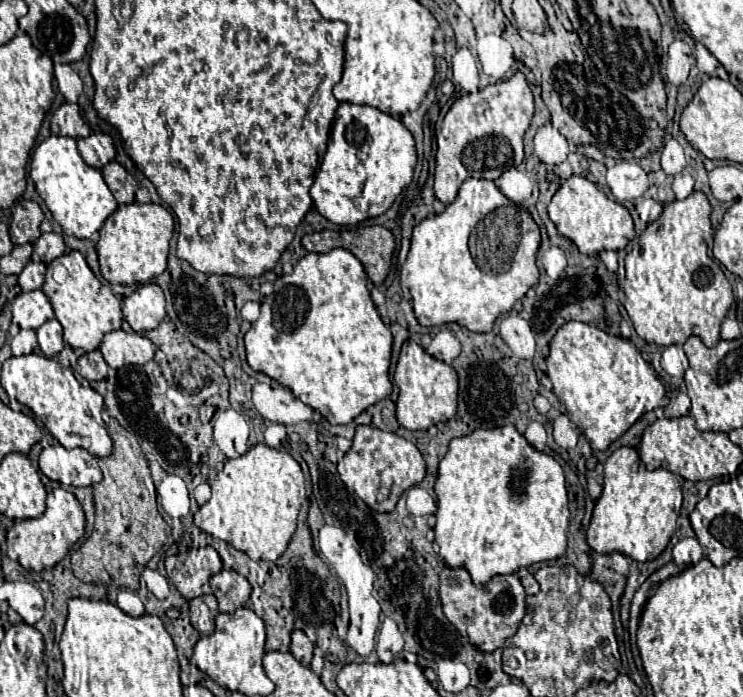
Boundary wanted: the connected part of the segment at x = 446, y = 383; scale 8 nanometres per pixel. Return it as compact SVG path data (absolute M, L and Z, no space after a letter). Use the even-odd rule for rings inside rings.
M406 340L402 344L394 378L400 388L400 396L396 402L396 416L404 428L426 430L432 424L450 420L456 414L456 400L458 400L456 370L450 364L428 356L428 352L414 340Z

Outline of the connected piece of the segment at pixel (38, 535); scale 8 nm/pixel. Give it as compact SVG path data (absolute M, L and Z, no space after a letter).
M54 488L46 500L46 512L38 518L16 522L6 534L7 556L26 570L44 570L66 558L70 548L84 536L84 510L76 496L64 488Z

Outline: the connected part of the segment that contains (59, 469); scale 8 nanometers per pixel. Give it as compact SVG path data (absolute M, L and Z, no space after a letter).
M52 444L40 454L40 470L64 486L92 486L102 480L98 458L84 448L66 450Z

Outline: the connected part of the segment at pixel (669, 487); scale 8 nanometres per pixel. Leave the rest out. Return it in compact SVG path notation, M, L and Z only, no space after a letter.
M618 448L604 464L602 496L586 532L590 548L598 554L620 552L636 562L658 558L676 530L682 490L676 474L666 468L648 470L634 448Z

